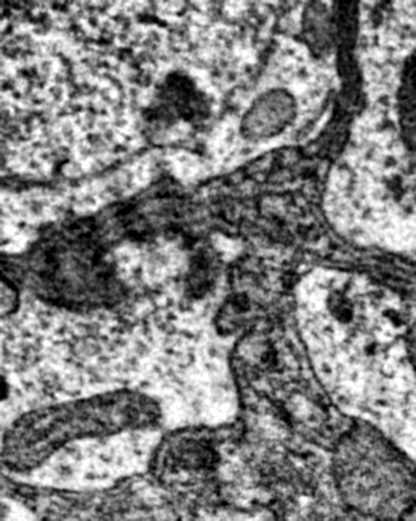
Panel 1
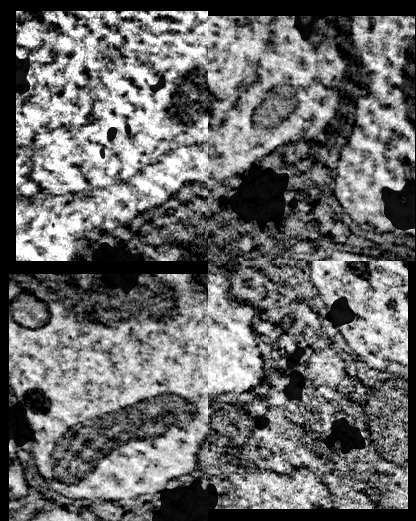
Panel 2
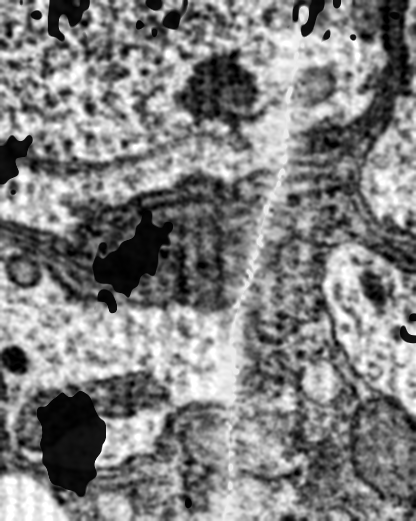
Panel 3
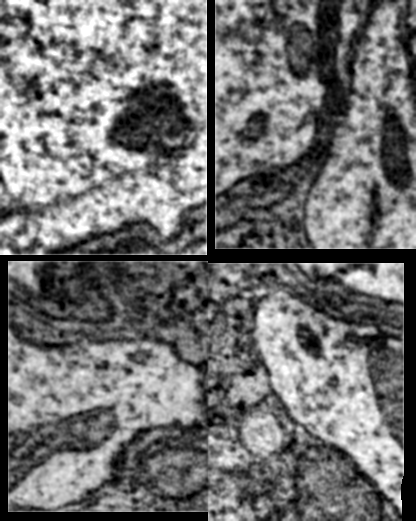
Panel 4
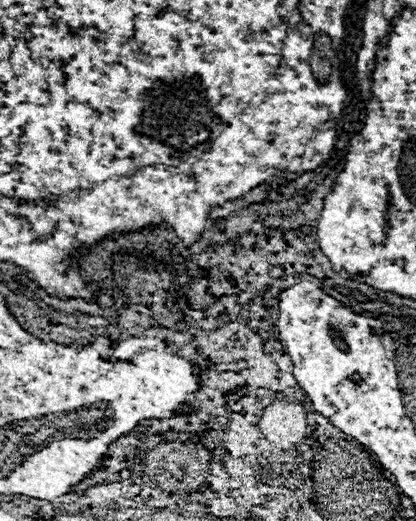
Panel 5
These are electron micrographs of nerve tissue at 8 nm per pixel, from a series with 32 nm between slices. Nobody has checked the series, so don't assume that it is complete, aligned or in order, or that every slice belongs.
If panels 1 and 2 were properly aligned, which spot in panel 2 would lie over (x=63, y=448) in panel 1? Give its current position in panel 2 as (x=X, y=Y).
(x=113, y=456)

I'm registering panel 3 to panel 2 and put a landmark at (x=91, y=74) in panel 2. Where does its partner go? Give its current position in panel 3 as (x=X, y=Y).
(x=116, y=47)

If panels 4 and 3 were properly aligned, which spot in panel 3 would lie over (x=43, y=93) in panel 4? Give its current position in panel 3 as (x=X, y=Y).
(x=114, y=53)

